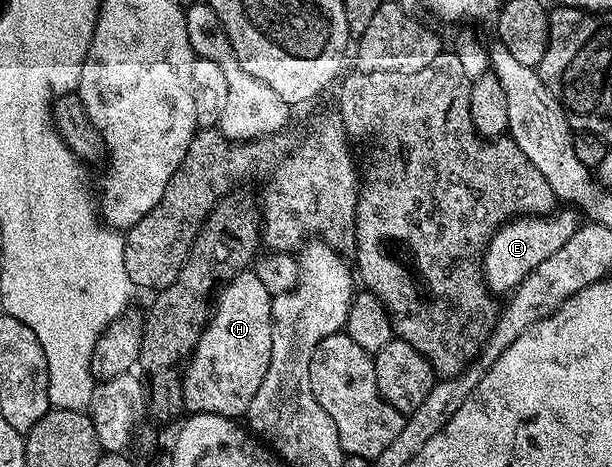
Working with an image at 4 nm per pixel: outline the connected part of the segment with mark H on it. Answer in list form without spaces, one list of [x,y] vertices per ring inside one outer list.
[[[251,269],[240,271],[216,298],[209,324],[199,337],[193,356],[183,368],[181,384],[185,411],[240,420],[248,412],[267,365],[271,365],[273,296]]]

